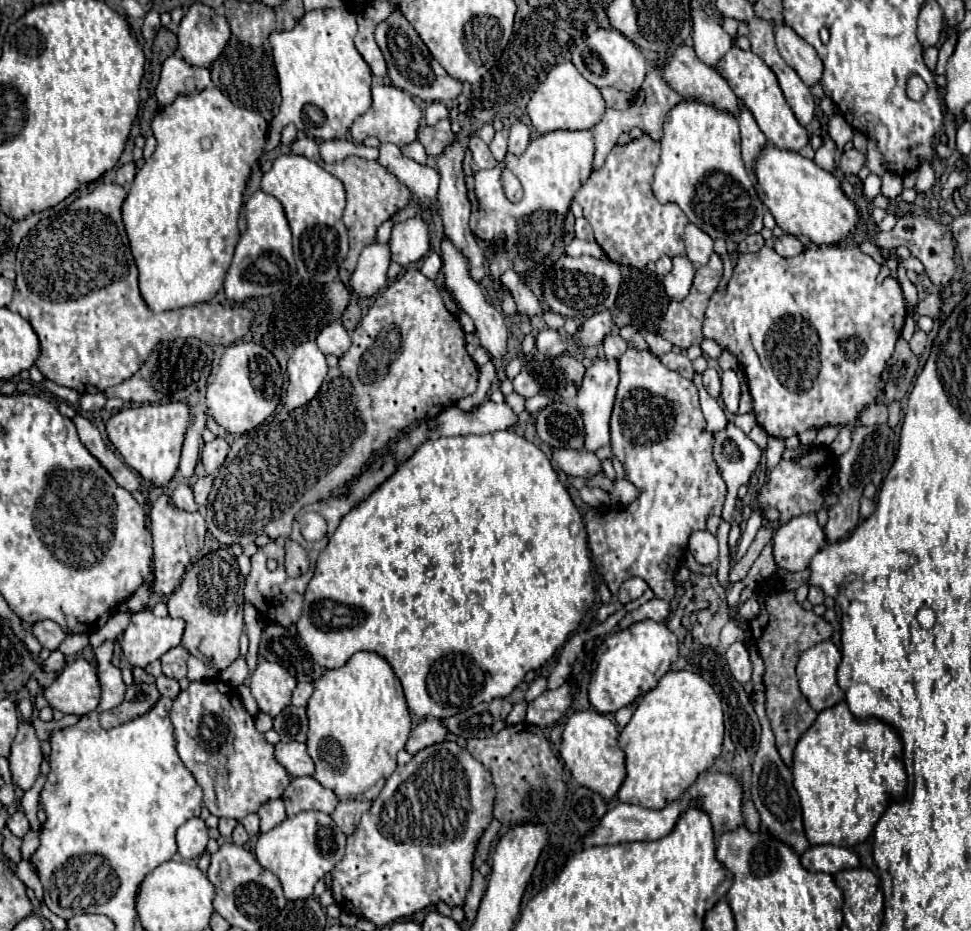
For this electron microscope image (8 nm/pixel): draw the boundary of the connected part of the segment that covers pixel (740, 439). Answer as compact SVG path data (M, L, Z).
M727 423L727 427L719 433L713 433L713 459L721 471L723 481L727 483L727 503L723 507L723 519L731 521L733 519L733 511L735 511L735 501L737 501L737 489L741 483L747 483L751 473L755 471L755 467L759 465L761 459L761 449L733 423Z

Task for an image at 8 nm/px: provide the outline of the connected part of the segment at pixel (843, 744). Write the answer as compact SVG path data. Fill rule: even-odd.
M841 701L821 711L811 729L797 741L793 785L801 799L809 843L853 847L873 833L889 801L905 795L903 743L891 725L875 717L857 719Z

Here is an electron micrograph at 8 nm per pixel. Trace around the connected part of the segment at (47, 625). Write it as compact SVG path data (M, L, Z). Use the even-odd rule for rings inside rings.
M39 621L31 627L31 633L41 641L45 649L57 649L59 643L67 637L67 633L53 621Z

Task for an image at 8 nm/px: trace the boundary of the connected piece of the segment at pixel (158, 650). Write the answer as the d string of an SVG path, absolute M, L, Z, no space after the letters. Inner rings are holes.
M151 611L135 613L121 639L125 659L133 667L147 667L181 643L183 627L183 619L155 617Z

